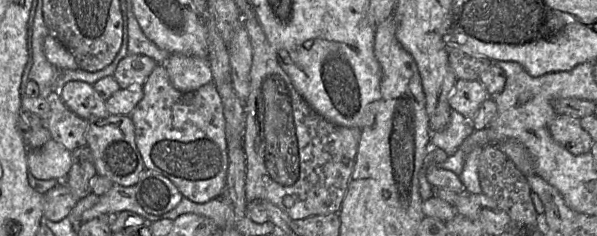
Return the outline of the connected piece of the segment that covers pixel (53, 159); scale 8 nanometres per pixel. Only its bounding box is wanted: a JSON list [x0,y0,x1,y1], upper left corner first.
[27,139,71,180]

